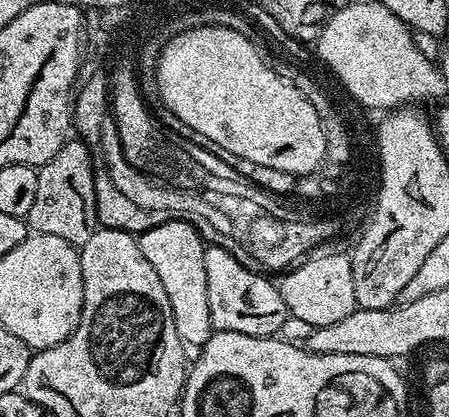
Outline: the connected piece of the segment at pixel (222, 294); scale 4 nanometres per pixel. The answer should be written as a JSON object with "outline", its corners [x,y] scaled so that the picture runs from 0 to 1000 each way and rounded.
{"outline":[[[463,590],[454,597],[459,619],[459,717],[468,724],[468,772],[486,796],[521,801],[557,801],[559,806],[615,806],[628,772],[641,760],[637,724],[628,724],[628,705],[612,679],[606,681],[588,662],[577,662],[570,643],[550,643],[499,595]]]}

